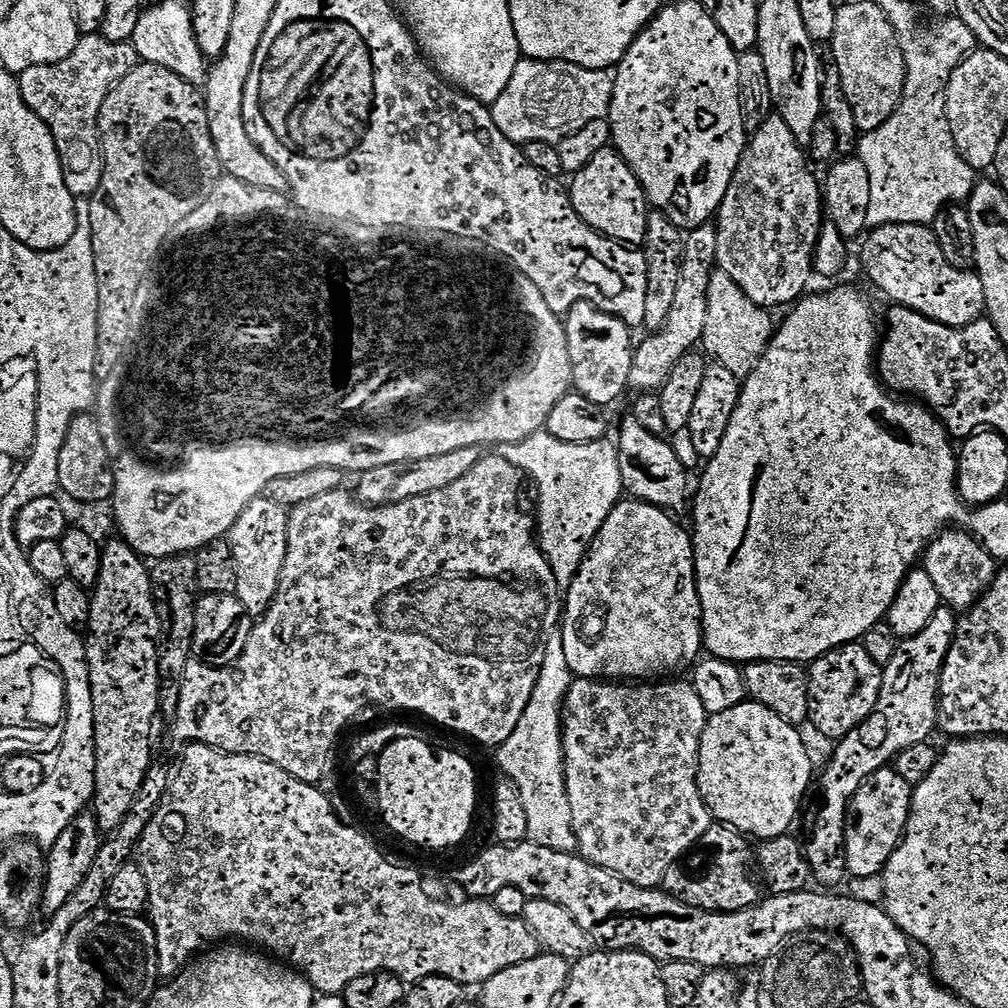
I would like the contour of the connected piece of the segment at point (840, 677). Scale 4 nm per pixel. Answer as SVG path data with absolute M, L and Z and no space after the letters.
M860 642L843 644L807 665L808 720L824 736L843 738L854 731L871 712L879 698L881 665L873 662Z

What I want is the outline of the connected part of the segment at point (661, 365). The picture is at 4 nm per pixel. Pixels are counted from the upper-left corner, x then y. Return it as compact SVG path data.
M679 266L676 292L666 323L658 331L635 347L632 355L628 385L638 392L650 392L664 385L671 371L681 358L703 339L706 320L700 320L700 300L680 300L680 284L684 284L684 268Z

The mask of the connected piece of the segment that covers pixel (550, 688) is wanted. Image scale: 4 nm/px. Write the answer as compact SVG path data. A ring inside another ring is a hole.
M555 643L552 648L545 649L543 662L540 664L539 678L536 680L535 690L532 692L531 702L524 711L522 721L526 737L523 733L515 733L502 745L497 747L496 762L503 772L520 780L524 776L524 764L520 757L524 749L530 744L528 750L534 760L534 780L530 789L521 791L520 797L527 816L529 837L540 845L556 849L559 852L573 853L576 847L576 834L572 829L571 809L569 796L564 790L564 752L562 712L565 693L572 684L573 676L566 666L565 651L560 643Z

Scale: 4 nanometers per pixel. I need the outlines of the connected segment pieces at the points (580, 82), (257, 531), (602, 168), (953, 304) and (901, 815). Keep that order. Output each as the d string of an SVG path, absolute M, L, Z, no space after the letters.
M524 58L512 65L512 77L502 94L490 105L492 124L516 146L526 143L555 145L582 130L587 124L603 121L612 101L612 80L603 71L567 64L564 60Z
M257 498L240 511L240 517L228 532L226 547L234 573L234 595L239 598L245 613L263 614L272 603L286 558L288 514L289 509Z
M605 150L594 154L594 158L590 158L588 164L583 164L571 179L572 189L568 188L566 193L577 218L586 227L616 241L617 245L636 246L645 239L644 212L636 201L642 196L640 182L615 151Z
M881 224L871 231L863 237L864 249L860 252L860 260L873 286L885 292L893 305L913 308L918 314L951 328L961 328L981 319L985 307L980 277L975 271L952 268L950 262L946 262L931 227Z
M885 766L870 774L858 786L858 790L848 801L848 817L844 831L844 857L849 877L857 876L860 880L868 880L871 876L879 877L894 854L894 850L904 838L904 830L908 826L908 816L912 813L912 794L914 788L896 772L895 767Z

